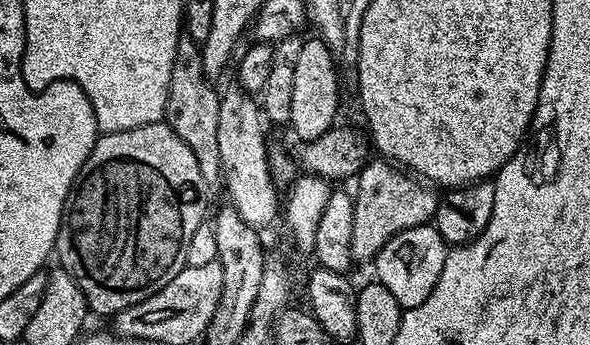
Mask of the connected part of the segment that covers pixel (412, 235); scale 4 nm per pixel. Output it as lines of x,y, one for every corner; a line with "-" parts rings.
432,225
404,229
400,233
396,233
374,256
372,267
378,274
375,275
377,282
382,283
384,289
388,289
388,293
392,293
392,297
396,297
396,301
403,309
420,305
424,301
424,297
428,297
428,293
432,293
432,289
440,277
440,269
444,269
447,250
448,244
442,240
440,233

